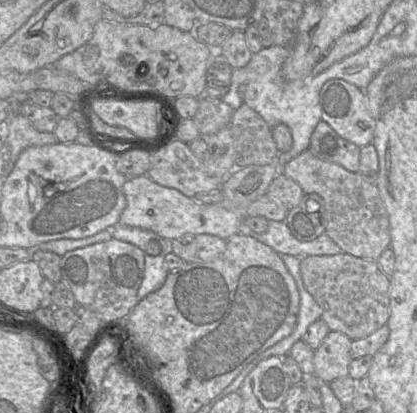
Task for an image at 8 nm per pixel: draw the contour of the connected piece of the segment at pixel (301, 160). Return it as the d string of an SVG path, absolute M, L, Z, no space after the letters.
M305 150L282 167L280 173L294 180L304 194L318 194L325 202L327 226L325 233L345 252L355 257L378 261L382 252L390 247L389 217L376 184L369 183L359 172L350 172L344 167L316 157Z

